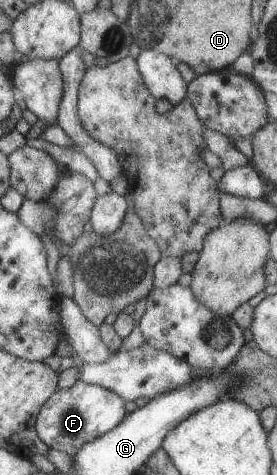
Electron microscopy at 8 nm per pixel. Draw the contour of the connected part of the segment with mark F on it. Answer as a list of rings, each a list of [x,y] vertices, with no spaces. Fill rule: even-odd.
[[[79,380],[70,389],[58,389],[45,401],[37,417],[36,431],[51,450],[76,456],[85,443],[91,443],[101,435],[113,431],[125,419],[125,405],[126,402],[115,391]]]

